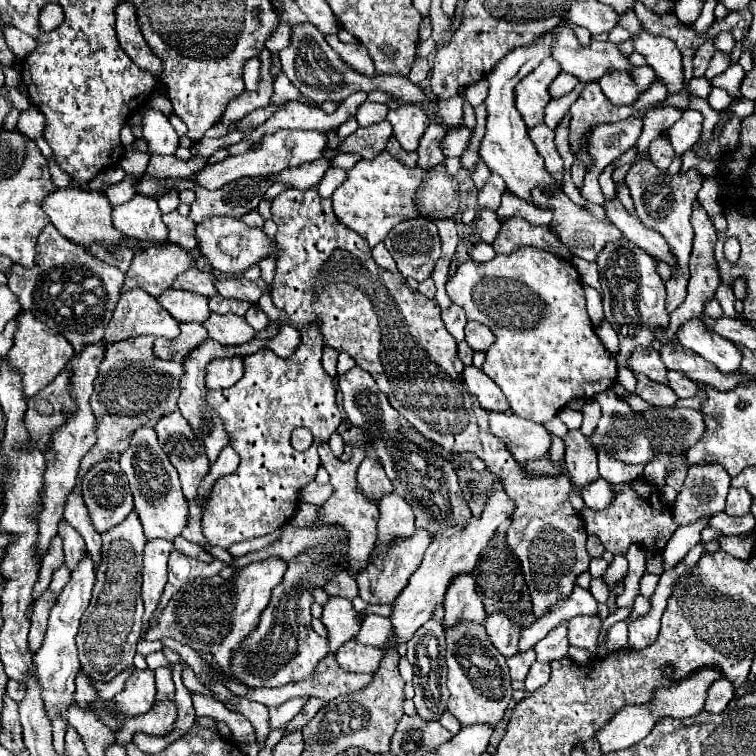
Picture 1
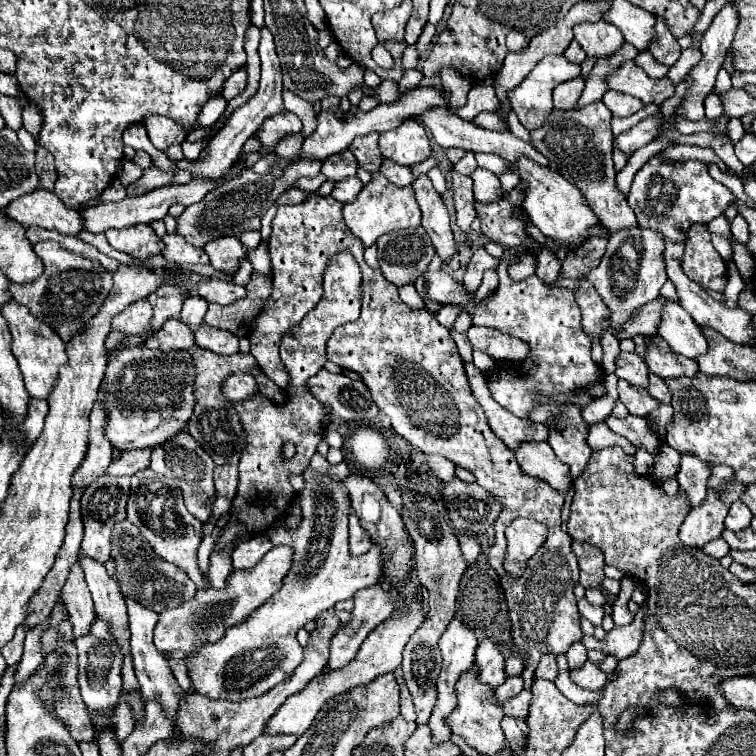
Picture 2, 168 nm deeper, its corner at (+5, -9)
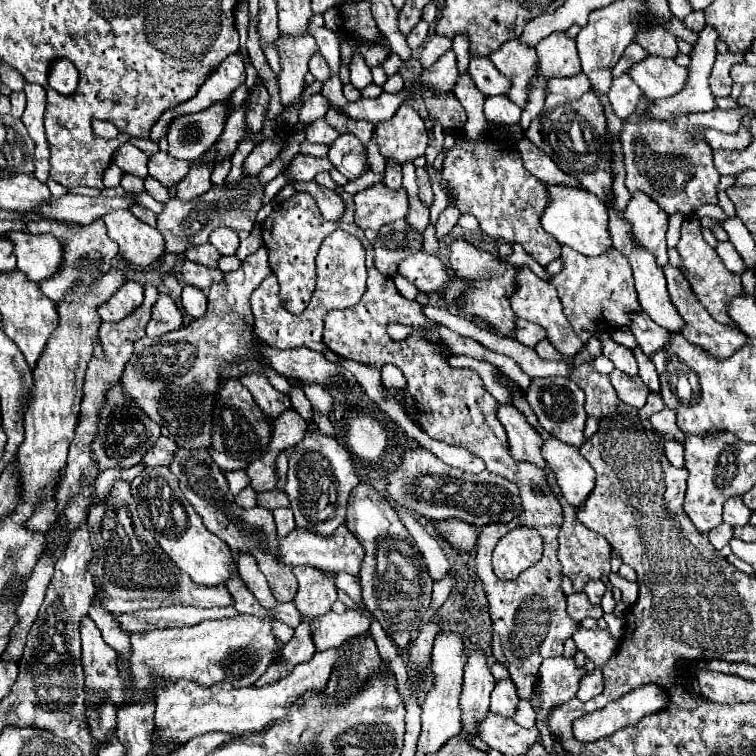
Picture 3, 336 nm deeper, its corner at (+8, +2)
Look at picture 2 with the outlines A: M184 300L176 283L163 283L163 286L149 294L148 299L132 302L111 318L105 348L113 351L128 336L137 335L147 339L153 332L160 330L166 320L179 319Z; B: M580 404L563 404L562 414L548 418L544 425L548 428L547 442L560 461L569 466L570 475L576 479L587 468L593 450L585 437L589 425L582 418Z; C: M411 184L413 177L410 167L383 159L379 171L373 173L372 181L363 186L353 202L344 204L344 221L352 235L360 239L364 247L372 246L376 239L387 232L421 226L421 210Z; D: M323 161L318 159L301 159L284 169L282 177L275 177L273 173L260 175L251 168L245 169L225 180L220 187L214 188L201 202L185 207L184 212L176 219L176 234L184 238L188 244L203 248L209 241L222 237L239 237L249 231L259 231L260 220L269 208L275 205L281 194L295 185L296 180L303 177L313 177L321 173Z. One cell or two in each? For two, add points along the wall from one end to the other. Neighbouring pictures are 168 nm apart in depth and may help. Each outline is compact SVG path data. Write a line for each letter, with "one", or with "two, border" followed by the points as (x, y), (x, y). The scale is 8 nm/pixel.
A: two, border (148, 299), (152, 309), (149, 327), (153, 331)
B: one
C: two, border (379, 170), (389, 181), (399, 187), (410, 185)
D: one

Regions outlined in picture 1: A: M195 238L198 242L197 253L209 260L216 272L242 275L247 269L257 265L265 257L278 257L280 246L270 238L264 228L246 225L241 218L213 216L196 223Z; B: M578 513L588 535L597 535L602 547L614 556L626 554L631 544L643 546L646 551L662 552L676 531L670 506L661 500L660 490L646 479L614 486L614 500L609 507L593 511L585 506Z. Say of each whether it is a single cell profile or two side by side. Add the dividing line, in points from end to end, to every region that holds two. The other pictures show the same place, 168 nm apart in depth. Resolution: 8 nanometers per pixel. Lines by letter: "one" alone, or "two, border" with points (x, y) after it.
A: one
B: one

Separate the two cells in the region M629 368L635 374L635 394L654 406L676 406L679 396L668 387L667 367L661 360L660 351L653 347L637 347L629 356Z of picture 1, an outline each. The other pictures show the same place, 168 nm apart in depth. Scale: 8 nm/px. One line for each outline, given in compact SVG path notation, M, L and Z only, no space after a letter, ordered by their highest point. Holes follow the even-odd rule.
M637 347L629 356L629 368L634 374L641 373L649 377L654 383L668 385L667 367L661 360L660 351L653 347Z
M641 373L635 374L634 377L637 379L637 389L635 394L637 394L639 398L651 404L652 407L676 406L679 396L675 395L674 391L671 390L671 387L654 383L654 381L649 379L649 377L646 377L646 375L642 375Z

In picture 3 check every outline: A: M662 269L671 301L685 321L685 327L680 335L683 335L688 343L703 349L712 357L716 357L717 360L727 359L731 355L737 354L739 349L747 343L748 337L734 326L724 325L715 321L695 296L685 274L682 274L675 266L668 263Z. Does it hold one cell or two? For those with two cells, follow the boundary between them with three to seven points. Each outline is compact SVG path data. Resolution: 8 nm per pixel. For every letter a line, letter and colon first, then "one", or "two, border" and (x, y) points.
A: one

